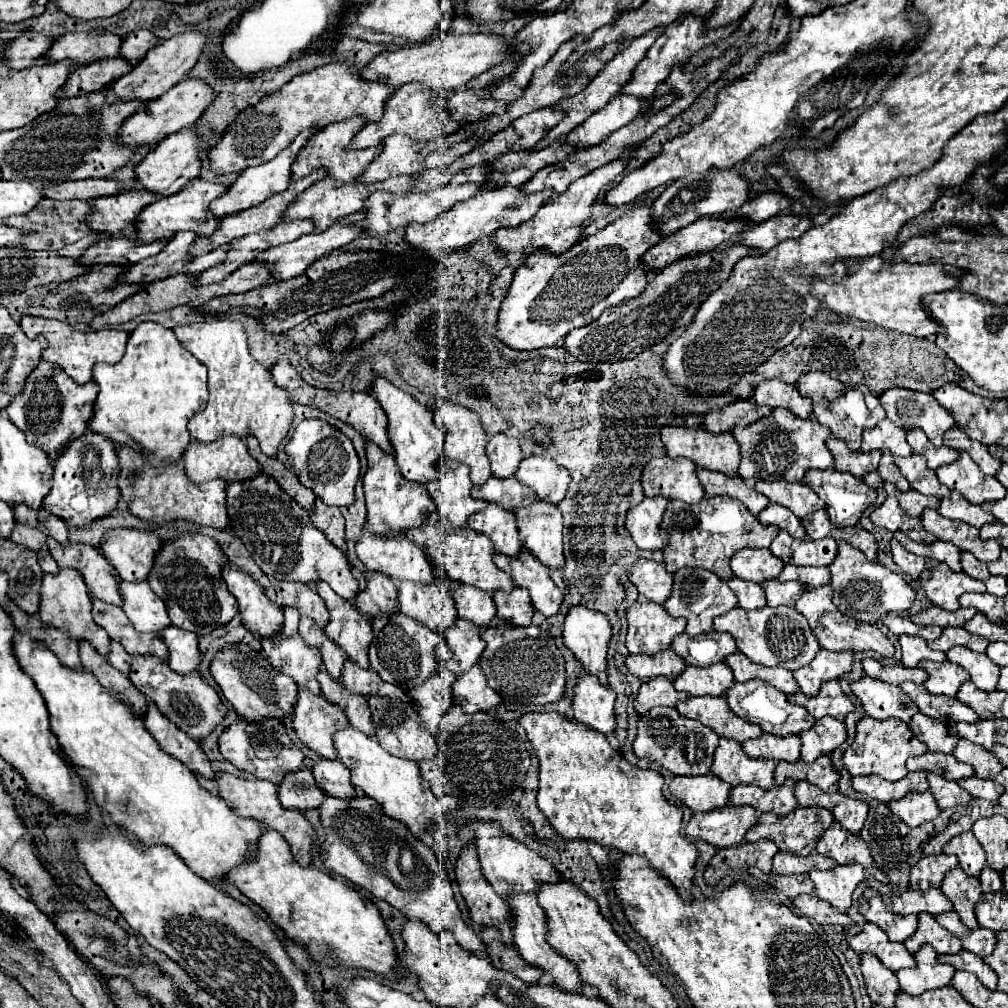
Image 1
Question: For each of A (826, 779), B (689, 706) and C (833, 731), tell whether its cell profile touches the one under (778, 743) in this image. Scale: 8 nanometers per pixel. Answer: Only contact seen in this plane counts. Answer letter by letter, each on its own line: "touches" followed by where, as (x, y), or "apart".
A: touches (788, 762)
B: touches (752, 738)
C: touches (801, 747)

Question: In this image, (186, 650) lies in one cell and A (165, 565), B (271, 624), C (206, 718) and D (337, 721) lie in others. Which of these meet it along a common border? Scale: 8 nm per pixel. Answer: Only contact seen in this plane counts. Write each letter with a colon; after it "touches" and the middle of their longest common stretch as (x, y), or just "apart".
A: touches (186, 630)
B: apart
C: touches (179, 673)
D: apart

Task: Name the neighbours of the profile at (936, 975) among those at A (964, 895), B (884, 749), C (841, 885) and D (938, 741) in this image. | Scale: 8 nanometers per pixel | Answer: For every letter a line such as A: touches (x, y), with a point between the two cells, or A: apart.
A: apart
B: apart
C: apart
D: apart

